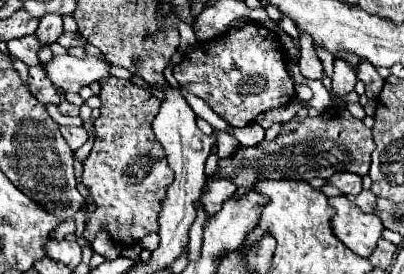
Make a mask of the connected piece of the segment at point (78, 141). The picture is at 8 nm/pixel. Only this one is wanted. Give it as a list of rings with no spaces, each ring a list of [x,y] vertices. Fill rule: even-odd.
[[[61,126],[61,134],[63,134],[63,138],[67,140],[67,144],[71,146],[73,152],[79,150],[79,148],[87,142],[87,132],[85,132],[83,126],[79,126],[79,128],[73,128],[73,126]]]

